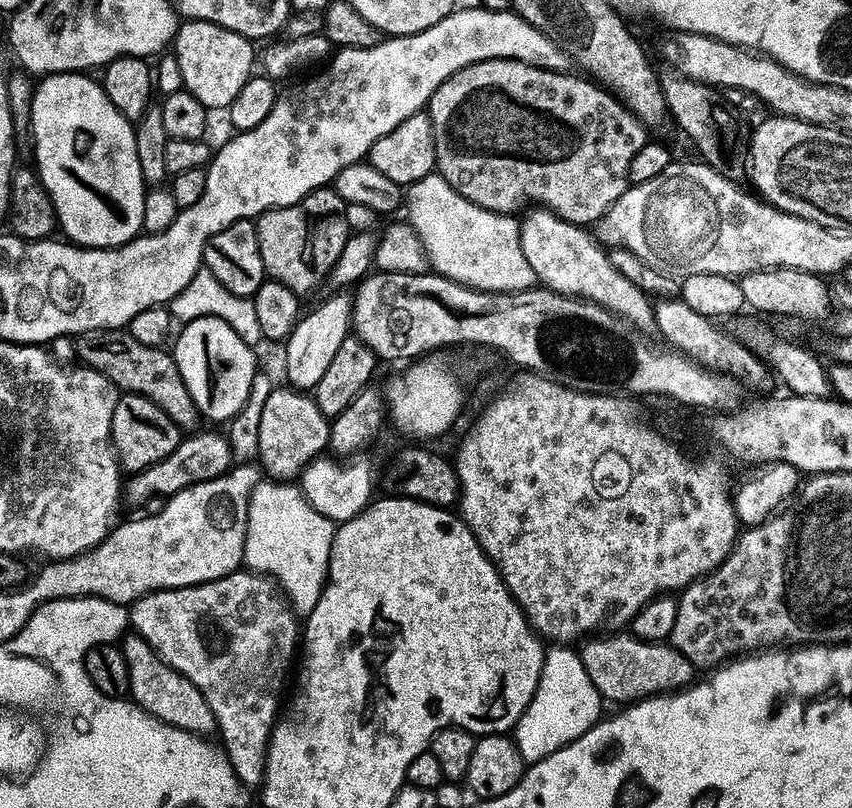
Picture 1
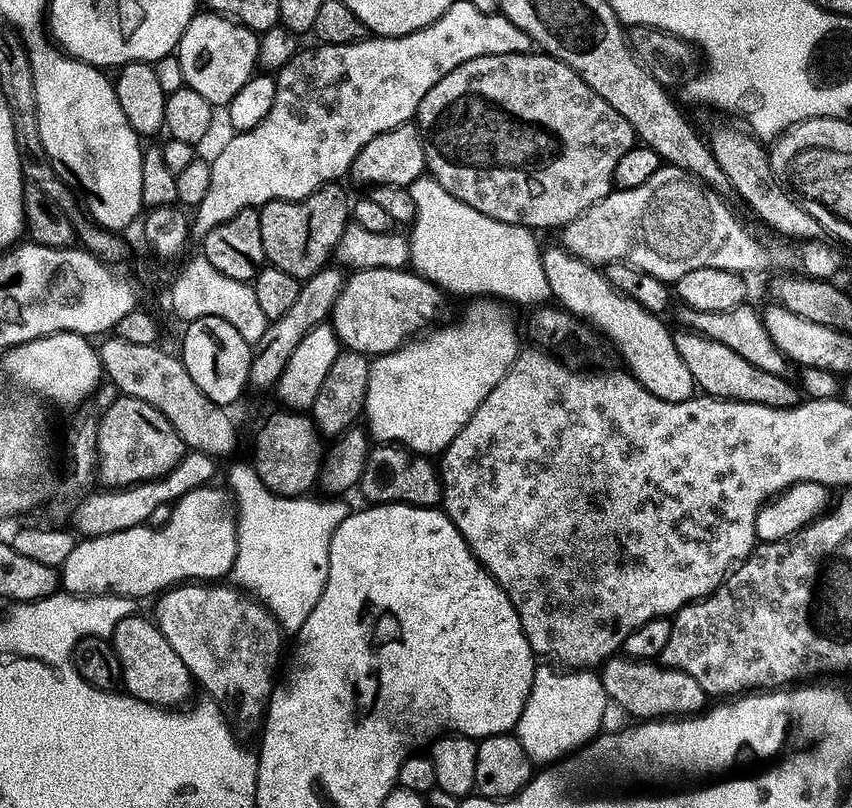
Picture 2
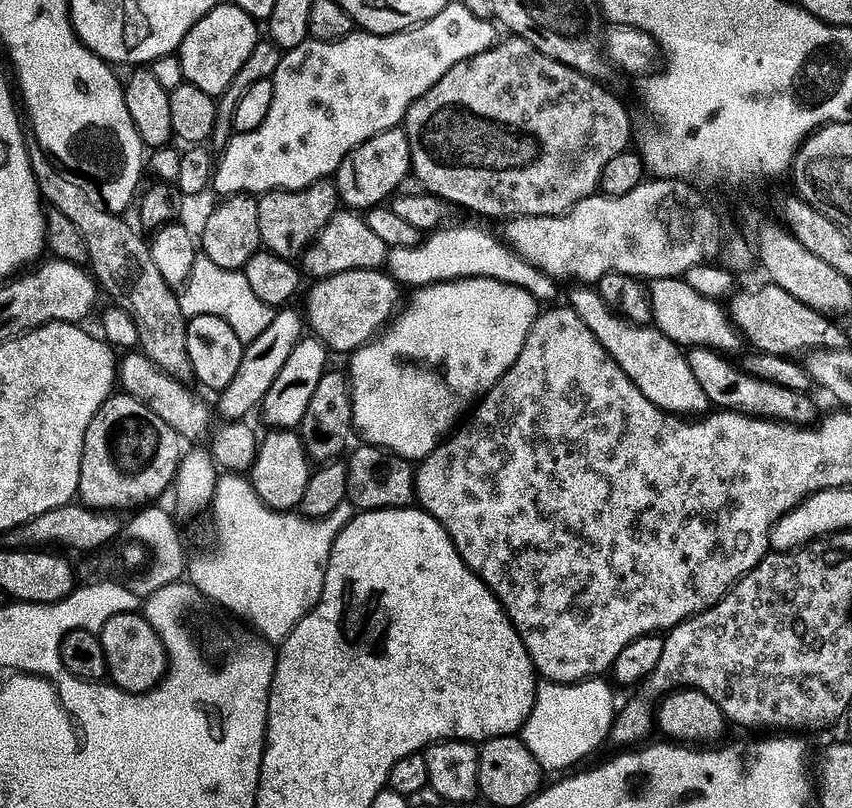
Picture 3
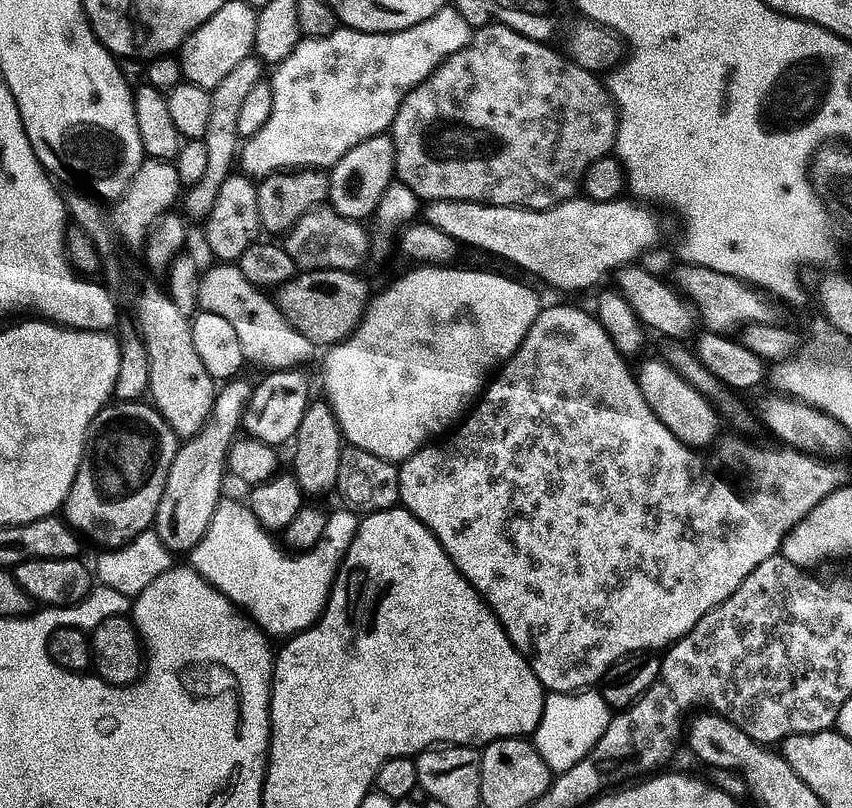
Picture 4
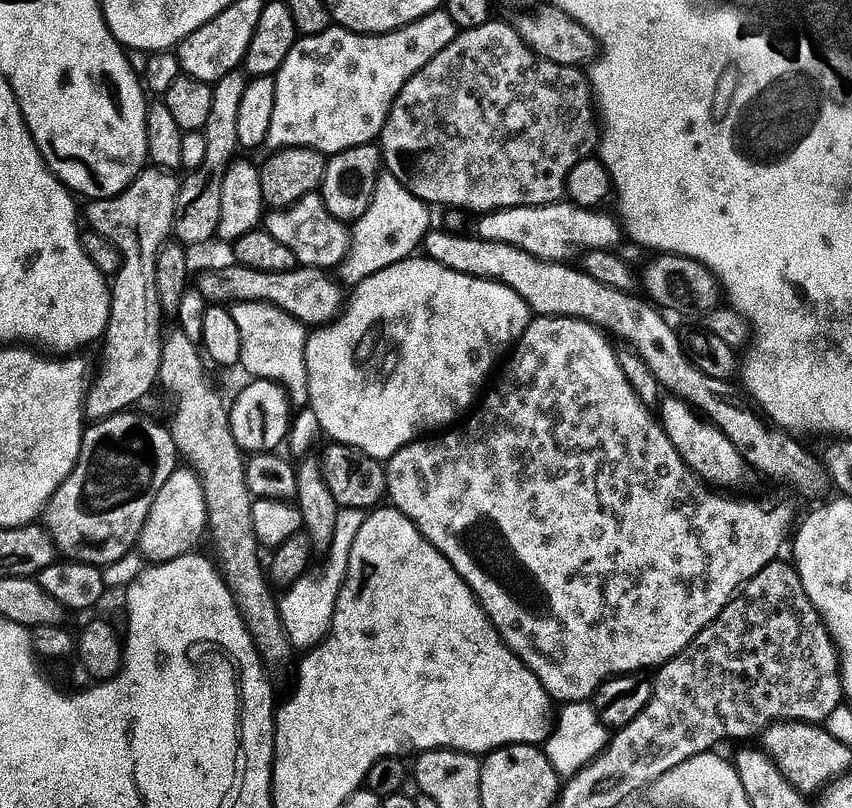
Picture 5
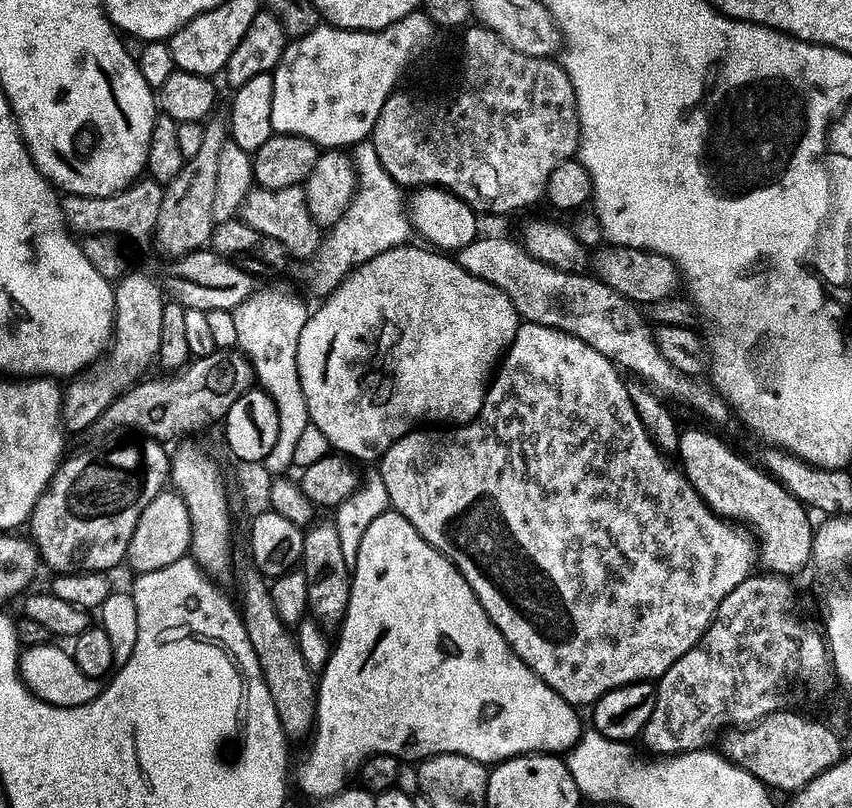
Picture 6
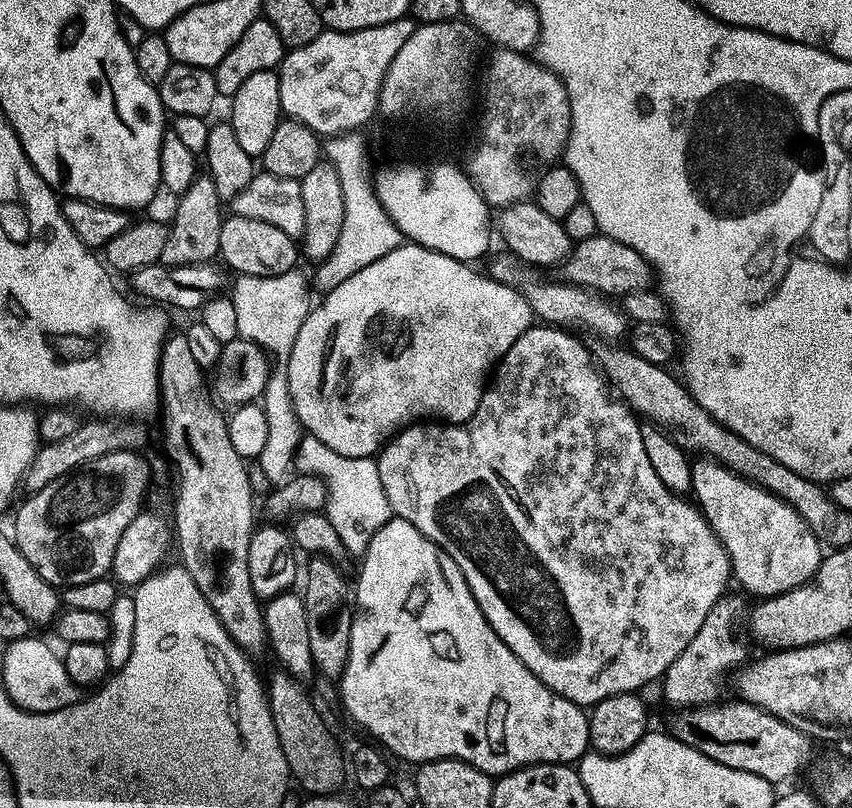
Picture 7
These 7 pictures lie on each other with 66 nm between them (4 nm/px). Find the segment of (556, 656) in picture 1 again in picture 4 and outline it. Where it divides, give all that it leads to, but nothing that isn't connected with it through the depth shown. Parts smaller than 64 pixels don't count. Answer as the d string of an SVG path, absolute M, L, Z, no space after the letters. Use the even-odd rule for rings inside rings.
M558 692L545 699L542 722L536 727L534 743L548 765L560 764L563 760L568 760L569 765L577 764L590 754L590 750L594 750L594 746L608 729L608 703L599 695L592 695L596 694ZM571 728L581 728L580 736L574 737L573 740Z

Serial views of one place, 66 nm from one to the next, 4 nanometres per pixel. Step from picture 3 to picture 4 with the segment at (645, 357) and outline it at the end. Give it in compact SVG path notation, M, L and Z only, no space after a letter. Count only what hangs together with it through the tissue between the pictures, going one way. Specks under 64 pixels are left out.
M667 359L646 361L641 366L640 372L638 368L638 379L646 402L650 402L650 410L658 414L662 426L666 426L666 430L670 430L674 438L678 438L686 447L693 450L705 450L704 448L708 447L711 449L717 443L721 435L720 424L722 425L719 411L705 396L698 394L698 390L694 390L690 382L683 380L668 365Z

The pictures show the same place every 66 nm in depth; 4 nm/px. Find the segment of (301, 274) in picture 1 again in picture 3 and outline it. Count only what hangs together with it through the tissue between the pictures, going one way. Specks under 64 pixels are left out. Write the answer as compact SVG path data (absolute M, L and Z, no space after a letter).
M331 179L320 180L317 184L311 184L309 188L303 188L300 192L268 192L259 197L258 206L258 230L262 230L261 245L267 251L278 254L278 258L284 258L293 262L299 261L308 251L311 244L320 236L321 230L334 218L336 212L341 211L340 195L335 183Z

